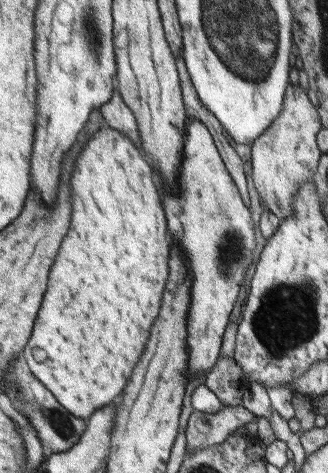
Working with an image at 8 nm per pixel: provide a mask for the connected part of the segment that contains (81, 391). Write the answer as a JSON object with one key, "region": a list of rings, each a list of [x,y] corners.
{"region":[[[107,126],[99,128],[86,141],[82,153],[78,153],[78,166],[74,166],[73,172],[70,173],[70,190],[74,190],[74,230],[70,230],[70,238],[62,242],[62,254],[58,254],[58,262],[54,262],[54,274],[50,274],[50,290],[46,290],[46,306],[42,306],[42,318],[38,318],[38,326],[33,326],[32,336],[19,357],[22,357],[34,378],[50,391],[62,408],[86,420],[98,408],[104,408],[105,405],[115,401],[114,396],[120,394],[128,376],[133,376],[134,364],[138,364],[138,360],[141,360],[138,356],[146,343],[146,338],[150,335],[150,324],[158,315],[160,297],[168,277],[168,242],[166,242],[166,222],[160,208],[160,200],[152,184],[150,166],[142,160],[134,144],[130,144],[130,140],[118,130]]]}

